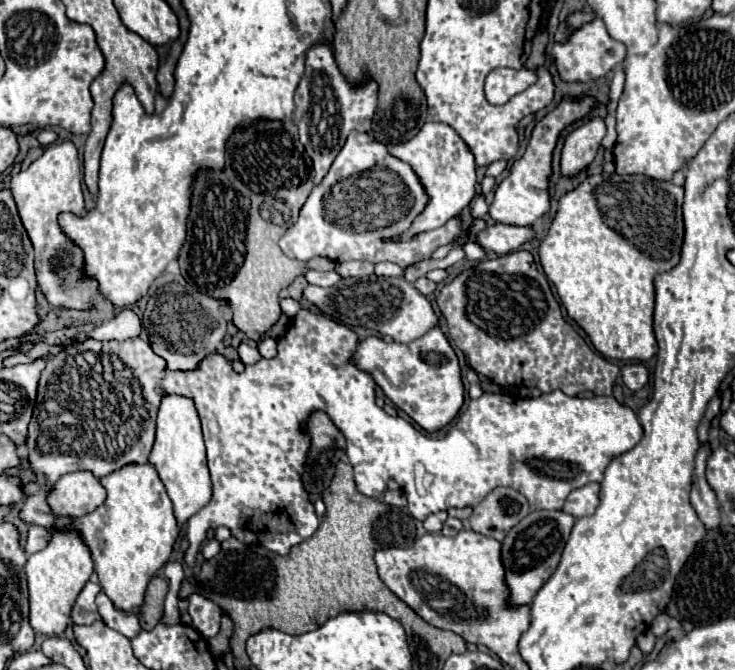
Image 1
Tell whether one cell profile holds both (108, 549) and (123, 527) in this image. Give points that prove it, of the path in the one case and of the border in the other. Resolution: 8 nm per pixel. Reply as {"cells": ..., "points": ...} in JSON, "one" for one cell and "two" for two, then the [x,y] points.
{"cells":"one","points":[[118,531]]}

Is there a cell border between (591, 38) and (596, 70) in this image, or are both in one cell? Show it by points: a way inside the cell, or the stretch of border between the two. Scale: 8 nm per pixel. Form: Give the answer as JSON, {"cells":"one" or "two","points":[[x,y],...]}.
{"cells":"one","points":[[596,54]]}

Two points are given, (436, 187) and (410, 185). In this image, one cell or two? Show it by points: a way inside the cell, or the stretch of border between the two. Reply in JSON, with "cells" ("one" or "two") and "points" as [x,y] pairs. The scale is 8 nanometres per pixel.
{"cells":"two","points":[[400,160],[410,164],[412,170],[420,177],[421,183],[424,184],[425,191],[428,193],[428,205],[420,214]]}

